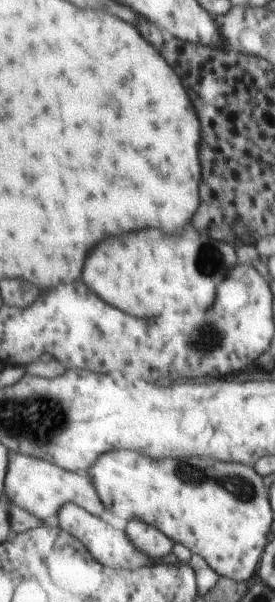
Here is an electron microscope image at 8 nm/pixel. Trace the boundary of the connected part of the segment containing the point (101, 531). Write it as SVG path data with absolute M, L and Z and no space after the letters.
M66 503L60 506L54 522L58 524L60 528L69 532L74 538L77 538L100 564L110 567L111 569L134 570L138 567L149 566L155 563L181 563L177 560L173 552L168 553L164 558L158 559L150 558L150 556L140 553L130 542L125 531L115 529L110 523L105 523L74 503Z

